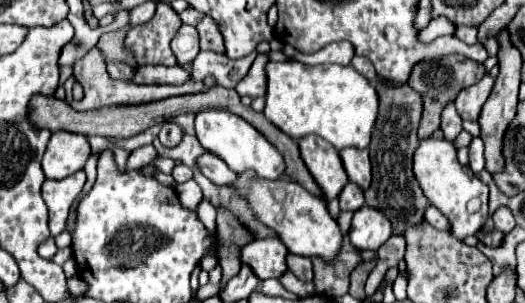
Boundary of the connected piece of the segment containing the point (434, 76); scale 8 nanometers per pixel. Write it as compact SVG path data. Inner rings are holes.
M450 55L448 59L418 63L418 65L412 69L412 75L410 75L410 85L412 85L412 87L422 95L422 99L424 99L424 113L422 113L418 137L420 137L420 139L430 137L432 131L436 131L436 129L440 127L440 111L444 109L444 105L450 103L450 101L454 101L456 95L458 95L464 87L470 87L470 85L478 83L478 81L484 77L484 73L486 73L486 69L484 69L482 63L464 59L464 57L460 57L460 55Z

